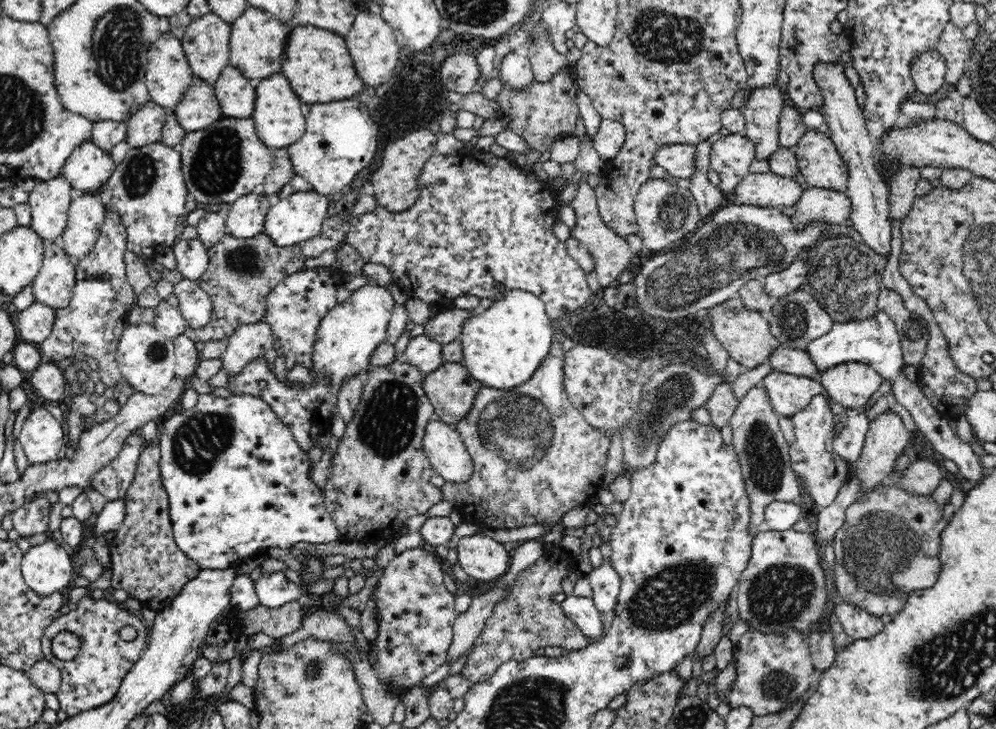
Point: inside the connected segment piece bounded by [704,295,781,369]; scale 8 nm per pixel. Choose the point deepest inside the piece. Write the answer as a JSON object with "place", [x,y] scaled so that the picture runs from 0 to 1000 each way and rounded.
{"place":[748,458]}

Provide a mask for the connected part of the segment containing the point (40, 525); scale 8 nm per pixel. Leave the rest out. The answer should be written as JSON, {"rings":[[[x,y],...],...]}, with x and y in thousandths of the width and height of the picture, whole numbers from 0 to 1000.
{"rings":[[[36,679],[11,704],[13,724],[18,728],[19,735],[26,739],[36,731],[49,730],[50,700],[50,689],[46,679]]]}

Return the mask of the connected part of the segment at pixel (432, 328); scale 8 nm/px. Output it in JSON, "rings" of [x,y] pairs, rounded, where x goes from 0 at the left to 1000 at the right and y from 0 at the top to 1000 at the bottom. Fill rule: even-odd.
{"rings":[[[450,420],[447,427],[438,431],[426,443],[426,460],[436,464],[438,469],[445,473],[461,468],[464,444],[468,436],[472,436],[474,429],[476,428]]]}

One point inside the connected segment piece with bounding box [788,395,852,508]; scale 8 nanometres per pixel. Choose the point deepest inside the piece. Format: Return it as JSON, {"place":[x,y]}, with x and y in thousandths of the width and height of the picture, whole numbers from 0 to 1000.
{"place":[816,628]}

